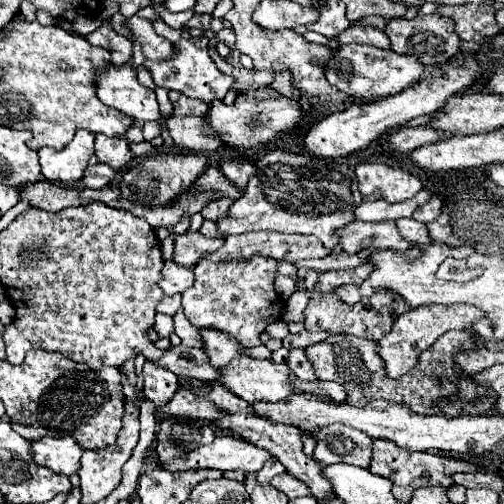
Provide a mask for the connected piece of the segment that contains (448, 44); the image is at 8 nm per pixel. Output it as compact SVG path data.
M417 15L415 19L391 19L385 27L385 35L391 41L391 49L401 55L415 55L423 65L447 63L457 55L461 39L453 31L453 21L447 21L439 15Z

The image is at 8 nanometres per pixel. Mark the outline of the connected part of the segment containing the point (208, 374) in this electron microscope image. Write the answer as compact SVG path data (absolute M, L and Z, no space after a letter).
M173 347L169 349L161 359L157 359L159 365L171 369L175 375L187 375L201 381L217 381L219 369L209 365L209 357L203 349L185 349L185 347Z

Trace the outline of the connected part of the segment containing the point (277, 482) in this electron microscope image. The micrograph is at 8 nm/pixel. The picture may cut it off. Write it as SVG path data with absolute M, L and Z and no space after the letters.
M281 473L281 475L273 477L271 485L273 485L275 489L279 489L281 493L285 493L289 499L305 497L305 495L309 495L309 493L311 493L311 491L309 491L309 487L307 487L303 481L295 479L295 477L293 477L293 475L289 475L289 473Z

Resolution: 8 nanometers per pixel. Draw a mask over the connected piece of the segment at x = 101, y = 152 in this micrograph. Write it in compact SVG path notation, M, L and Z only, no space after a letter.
M103 133L95 135L95 155L99 163L107 163L115 169L129 165L133 159L131 149L123 137L105 137Z

